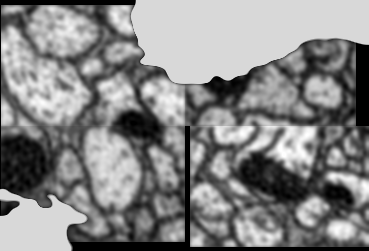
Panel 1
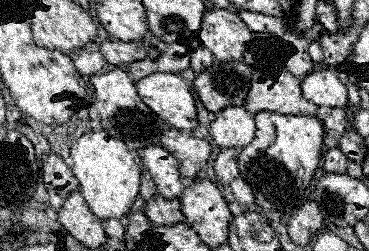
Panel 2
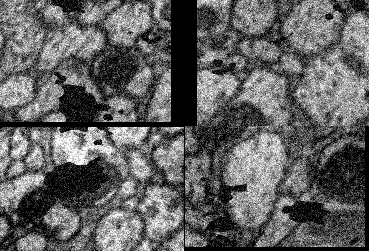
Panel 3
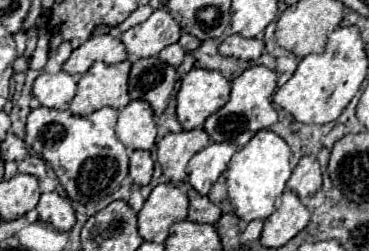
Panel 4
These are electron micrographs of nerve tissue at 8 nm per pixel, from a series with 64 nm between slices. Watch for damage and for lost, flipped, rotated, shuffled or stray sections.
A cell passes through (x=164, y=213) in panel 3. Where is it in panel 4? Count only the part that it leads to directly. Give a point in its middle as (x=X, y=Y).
(x=165, y=206)

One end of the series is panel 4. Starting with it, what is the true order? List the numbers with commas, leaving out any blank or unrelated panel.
4, 2, 1, 3

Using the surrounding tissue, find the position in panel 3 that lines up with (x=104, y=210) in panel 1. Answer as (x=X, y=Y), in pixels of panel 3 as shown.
(x=260, y=226)

